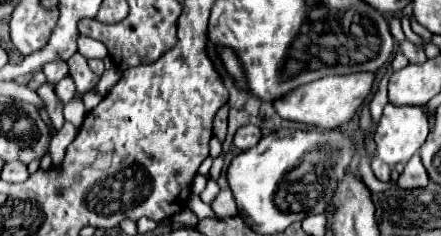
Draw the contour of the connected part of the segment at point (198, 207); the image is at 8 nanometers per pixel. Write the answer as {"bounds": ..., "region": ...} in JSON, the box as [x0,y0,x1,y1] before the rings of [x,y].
{"bounds":[187,194,215,220],"region":[[[192,194],[187,206],[196,214],[198,220],[203,218],[214,218],[215,214],[209,204],[205,204],[199,197],[199,195]]]}

